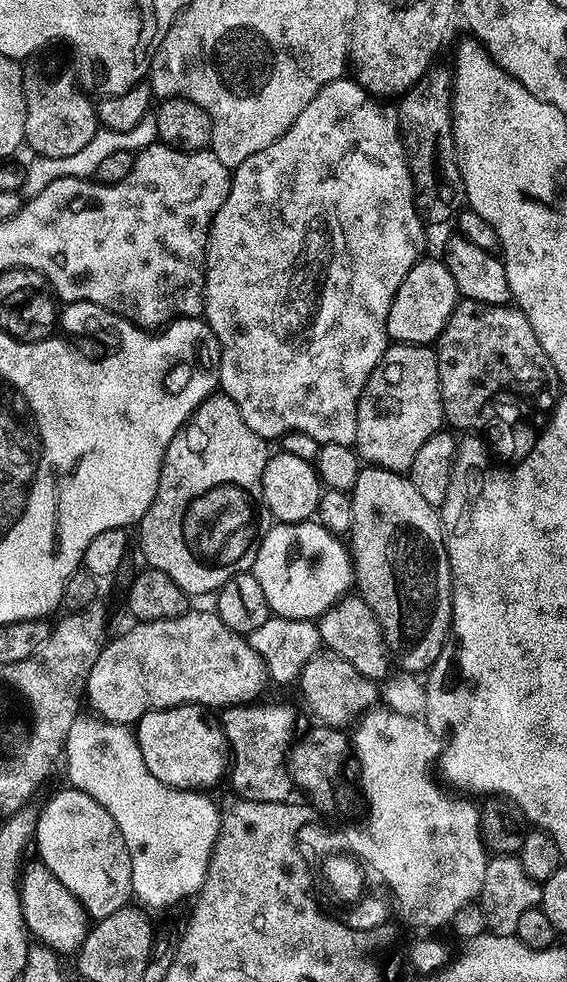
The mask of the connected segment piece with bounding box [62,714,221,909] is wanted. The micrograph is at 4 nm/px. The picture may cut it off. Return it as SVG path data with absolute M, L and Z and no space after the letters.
M92 714L77 716L74 726L70 726L62 756L65 761L68 759L67 783L90 794L90 798L94 798L94 802L98 802L98 806L102 806L106 814L114 818L130 854L132 896L140 899L137 901L149 909L168 908L187 896L188 899L195 897L204 885L210 854L220 829L221 809L216 808L215 802L208 797L211 795L196 790L171 788L169 784L154 778L154 774L146 770L135 731L129 725L112 724Z

